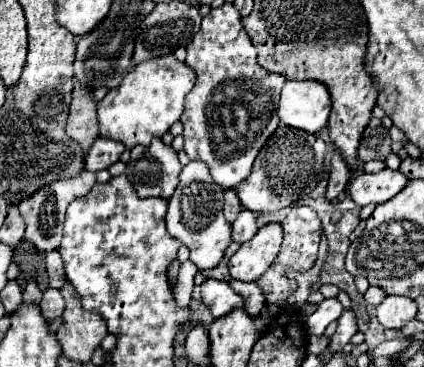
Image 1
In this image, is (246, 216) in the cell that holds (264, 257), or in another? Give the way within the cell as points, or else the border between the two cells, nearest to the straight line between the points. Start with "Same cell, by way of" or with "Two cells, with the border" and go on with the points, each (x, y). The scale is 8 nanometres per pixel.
Two cells, with the border (241, 244), (247, 243), (248, 241), (250, 241), (250, 239), (253, 239), (256, 236), (256, 233), (259, 229)

